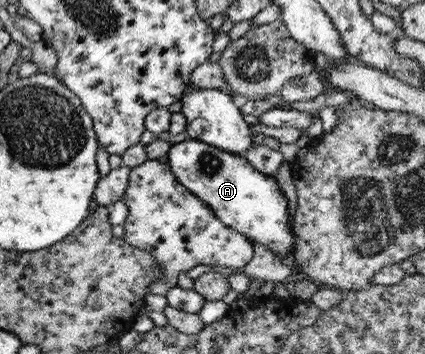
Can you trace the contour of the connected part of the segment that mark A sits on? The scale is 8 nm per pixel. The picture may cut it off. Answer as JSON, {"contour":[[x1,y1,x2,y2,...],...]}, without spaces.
{"contour":[[192,139,171,144,166,156,176,182,204,202,224,226,248,237,252,243,258,241,280,261,291,262,290,246,292,244,295,250,295,234,287,223,283,191,272,175,255,170,244,156]]}

